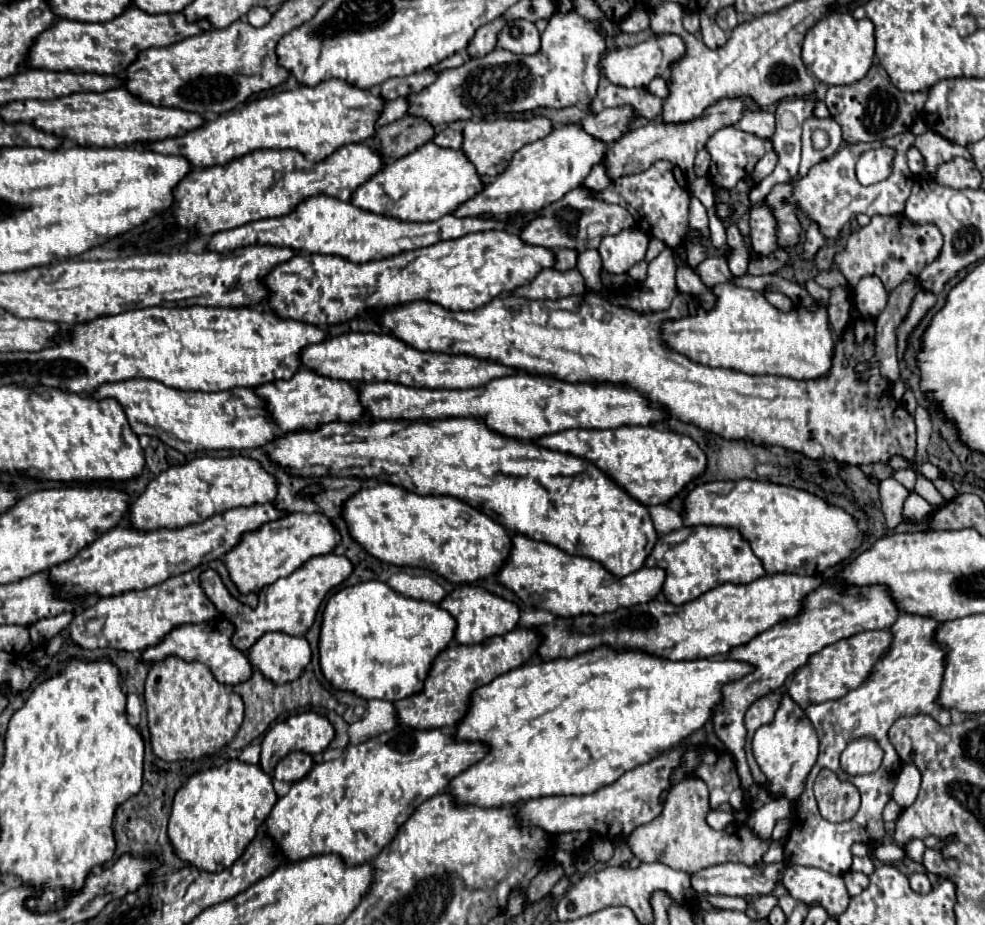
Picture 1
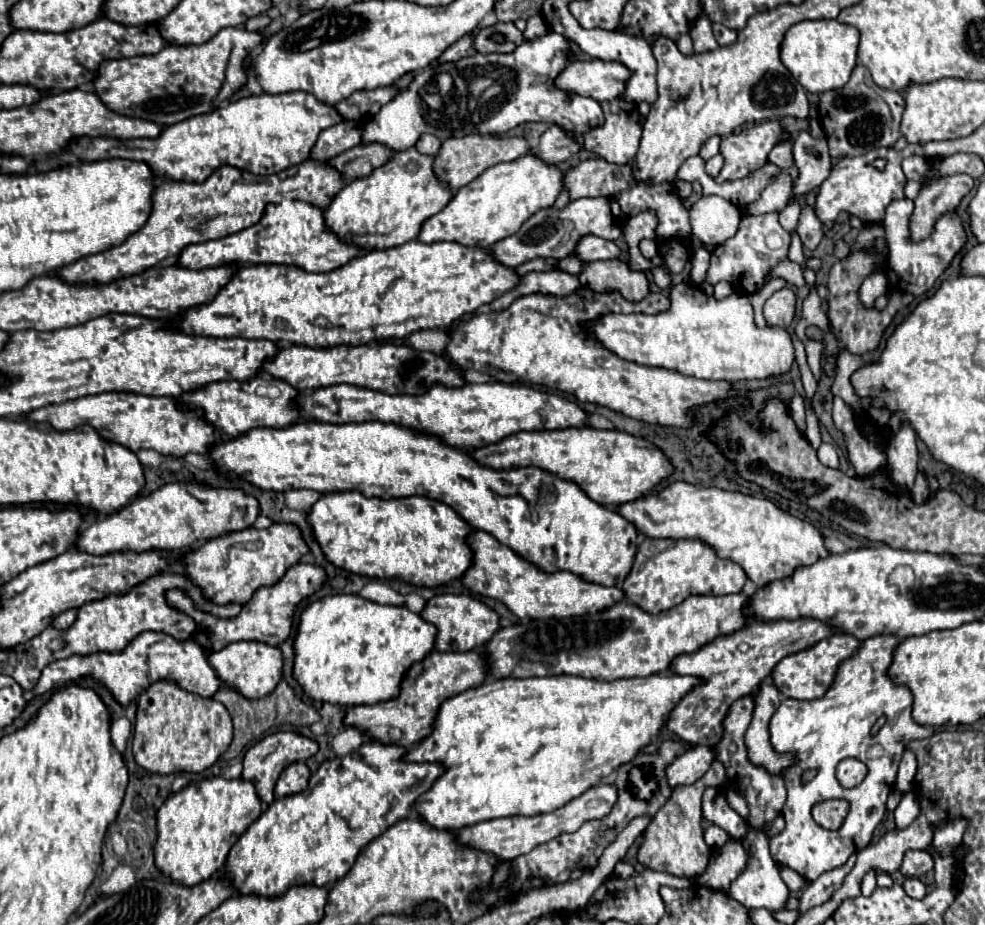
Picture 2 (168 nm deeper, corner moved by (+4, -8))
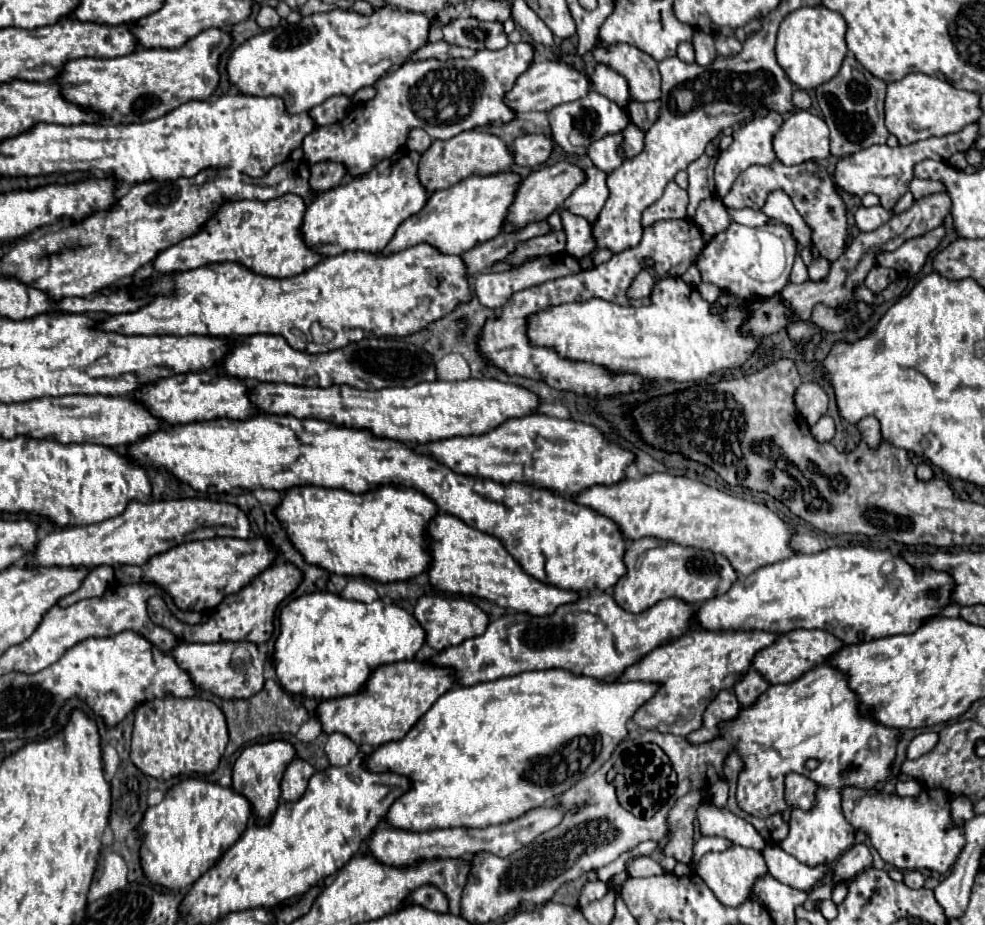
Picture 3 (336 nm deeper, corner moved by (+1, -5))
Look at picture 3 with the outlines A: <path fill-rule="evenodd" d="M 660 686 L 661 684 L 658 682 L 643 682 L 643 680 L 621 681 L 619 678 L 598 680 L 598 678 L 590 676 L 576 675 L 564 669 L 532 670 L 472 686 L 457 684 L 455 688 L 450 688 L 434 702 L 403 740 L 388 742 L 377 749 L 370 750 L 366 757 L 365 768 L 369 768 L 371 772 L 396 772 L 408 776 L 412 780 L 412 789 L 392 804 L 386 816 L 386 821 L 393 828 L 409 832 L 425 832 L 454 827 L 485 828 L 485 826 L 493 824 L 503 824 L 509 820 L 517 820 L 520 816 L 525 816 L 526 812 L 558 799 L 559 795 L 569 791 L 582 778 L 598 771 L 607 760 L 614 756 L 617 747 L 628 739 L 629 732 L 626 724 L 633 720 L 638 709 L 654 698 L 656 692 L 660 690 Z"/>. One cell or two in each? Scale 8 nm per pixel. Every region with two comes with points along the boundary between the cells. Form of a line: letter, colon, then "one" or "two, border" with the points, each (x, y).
A: one

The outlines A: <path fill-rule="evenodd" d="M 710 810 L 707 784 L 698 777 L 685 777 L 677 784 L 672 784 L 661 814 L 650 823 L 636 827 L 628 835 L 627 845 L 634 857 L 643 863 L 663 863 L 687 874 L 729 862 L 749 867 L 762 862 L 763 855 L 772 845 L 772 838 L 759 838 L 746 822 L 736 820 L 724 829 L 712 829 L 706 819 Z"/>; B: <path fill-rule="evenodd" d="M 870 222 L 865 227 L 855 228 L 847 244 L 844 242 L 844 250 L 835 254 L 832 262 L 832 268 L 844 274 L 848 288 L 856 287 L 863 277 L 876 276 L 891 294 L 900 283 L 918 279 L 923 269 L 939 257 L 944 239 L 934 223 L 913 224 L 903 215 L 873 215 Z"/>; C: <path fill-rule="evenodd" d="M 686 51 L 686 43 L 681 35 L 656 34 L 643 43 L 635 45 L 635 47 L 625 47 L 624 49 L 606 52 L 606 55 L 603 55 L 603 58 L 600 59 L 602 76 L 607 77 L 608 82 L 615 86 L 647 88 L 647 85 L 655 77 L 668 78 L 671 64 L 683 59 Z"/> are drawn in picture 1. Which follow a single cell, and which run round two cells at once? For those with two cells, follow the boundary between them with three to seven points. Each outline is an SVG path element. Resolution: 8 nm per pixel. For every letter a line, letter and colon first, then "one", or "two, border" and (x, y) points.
A: one
B: one
C: one

